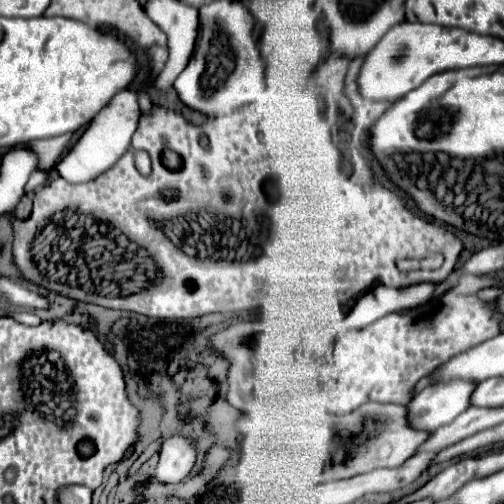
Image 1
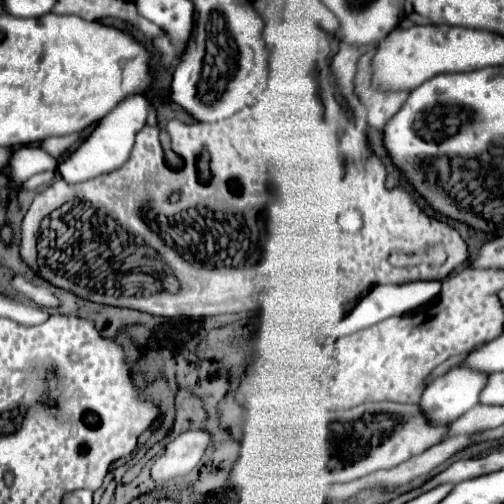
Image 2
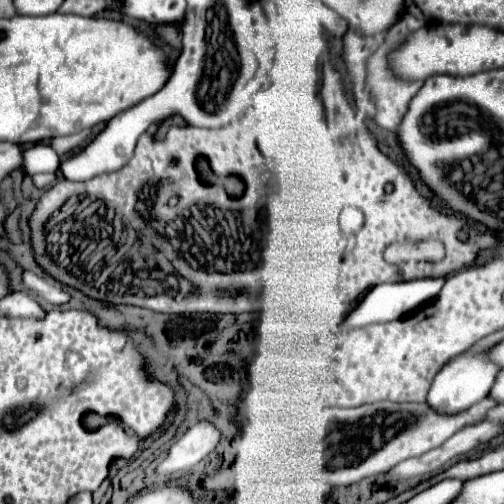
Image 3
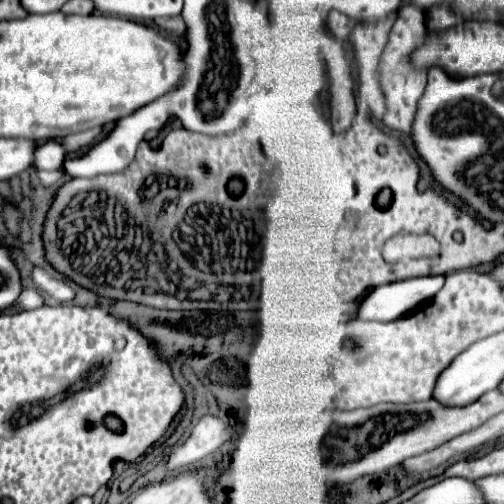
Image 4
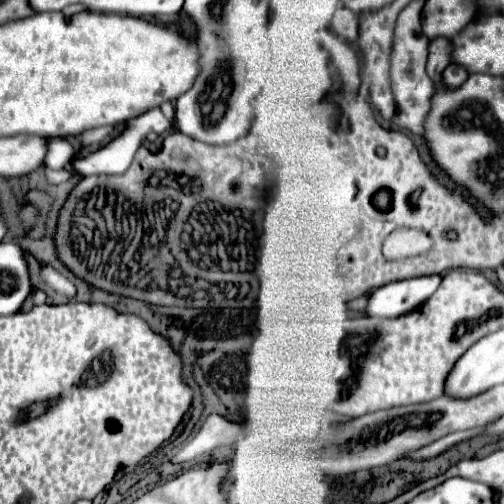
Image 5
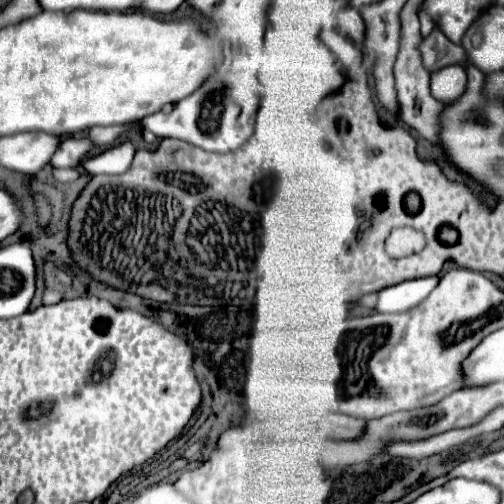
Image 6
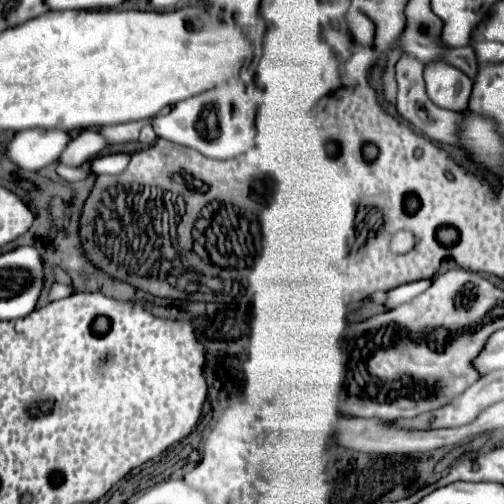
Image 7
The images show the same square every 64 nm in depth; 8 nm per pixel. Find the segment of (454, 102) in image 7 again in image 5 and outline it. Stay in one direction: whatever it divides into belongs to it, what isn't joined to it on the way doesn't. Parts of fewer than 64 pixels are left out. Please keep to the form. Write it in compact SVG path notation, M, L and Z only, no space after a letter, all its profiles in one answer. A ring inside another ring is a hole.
M446 68L442 72L442 80L444 84L448 84L448 90L456 90L460 88L468 78L468 72L464 68Z

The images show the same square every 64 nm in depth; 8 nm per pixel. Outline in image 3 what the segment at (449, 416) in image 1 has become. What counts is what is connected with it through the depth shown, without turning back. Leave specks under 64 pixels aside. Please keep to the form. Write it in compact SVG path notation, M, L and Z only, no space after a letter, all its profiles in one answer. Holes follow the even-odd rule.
M488 342L486 346L472 348L464 354L460 354L460 356L456 356L452 362L448 362L436 374L426 402L432 404L438 412L460 412L460 410L470 408L472 404L480 402L484 396L488 396L488 392L494 386L494 380L496 380L498 372L502 370L496 362L490 360L490 350L494 348L494 344L496 342Z

